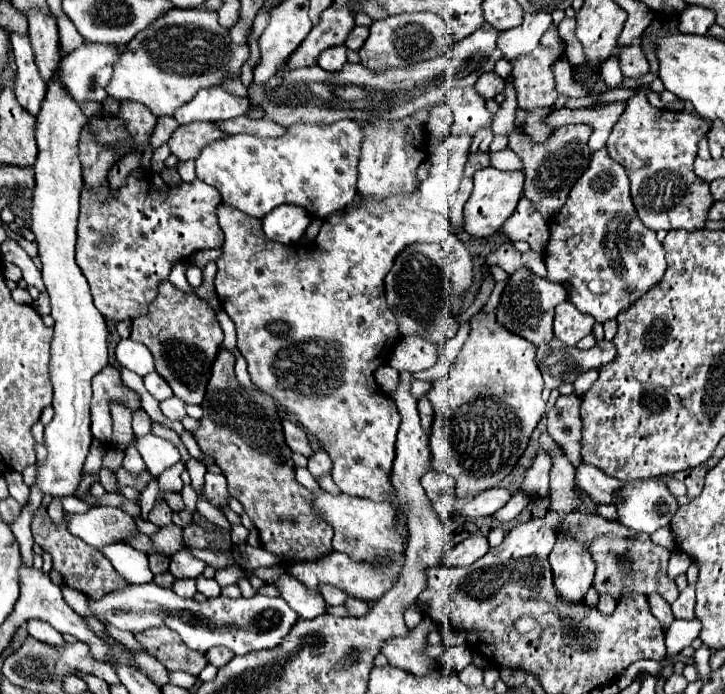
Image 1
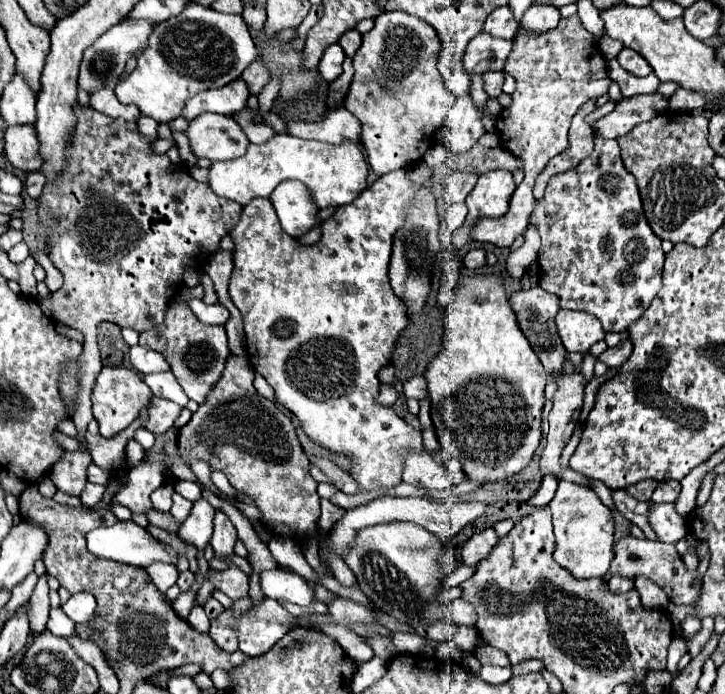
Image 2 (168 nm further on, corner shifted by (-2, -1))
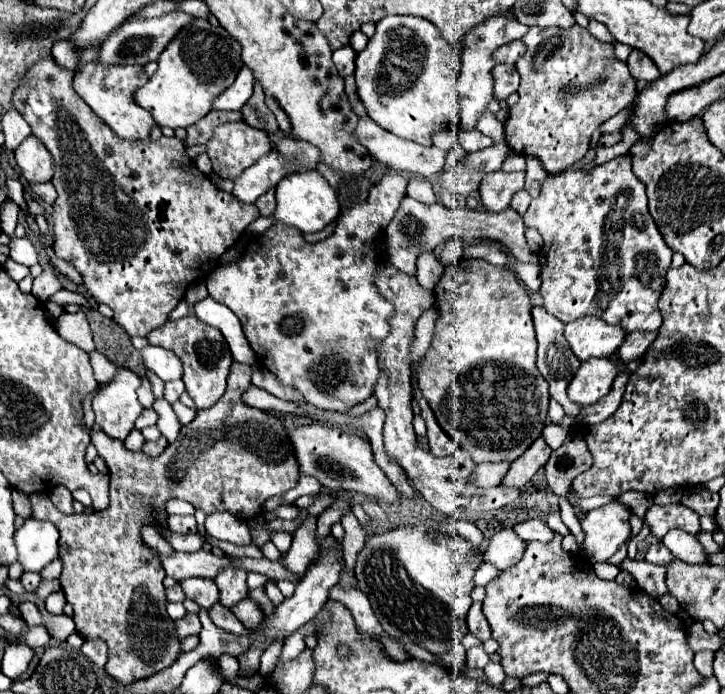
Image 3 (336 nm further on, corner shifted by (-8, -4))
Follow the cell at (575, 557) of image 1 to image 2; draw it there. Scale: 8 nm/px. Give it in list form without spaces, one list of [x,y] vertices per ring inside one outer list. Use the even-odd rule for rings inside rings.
[[[568,481],[558,483],[558,491],[548,507],[556,535],[554,559],[574,577],[604,577],[614,559],[614,517],[610,509],[594,491]]]

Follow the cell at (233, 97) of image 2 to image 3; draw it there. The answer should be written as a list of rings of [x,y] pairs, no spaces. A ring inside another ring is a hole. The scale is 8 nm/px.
[[[244,66],[236,78],[236,82],[224,90],[214,102],[212,110],[242,110],[242,106],[250,100],[252,96],[252,86],[254,86],[254,76],[252,72]]]

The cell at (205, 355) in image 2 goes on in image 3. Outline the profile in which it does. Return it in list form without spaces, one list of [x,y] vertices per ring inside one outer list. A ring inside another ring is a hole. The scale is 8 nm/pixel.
[[[190,314],[180,320],[168,320],[168,324],[164,324],[164,328],[152,330],[148,334],[148,342],[152,346],[172,350],[182,360],[182,364],[184,364],[182,380],[186,384],[186,392],[190,394],[190,398],[196,402],[196,406],[200,410],[214,406],[222,398],[222,394],[226,392],[226,378],[230,372],[230,364],[234,360],[232,360],[226,340],[218,328],[212,328],[212,326],[200,322],[194,314]]]

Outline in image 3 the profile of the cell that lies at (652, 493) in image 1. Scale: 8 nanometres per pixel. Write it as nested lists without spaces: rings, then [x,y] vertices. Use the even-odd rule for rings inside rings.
[[[678,528],[670,530],[664,538],[662,538],[662,544],[680,560],[684,562],[690,562],[690,564],[702,564],[706,562],[706,554],[700,546],[700,542],[696,540],[696,536],[688,534],[688,532],[680,532]]]

